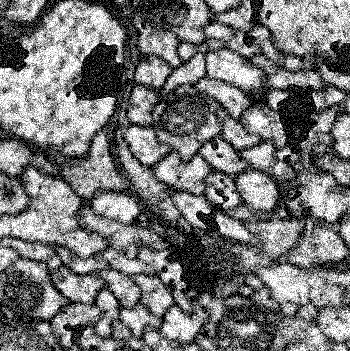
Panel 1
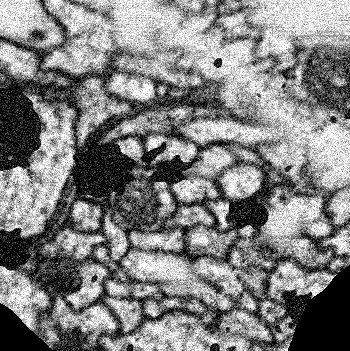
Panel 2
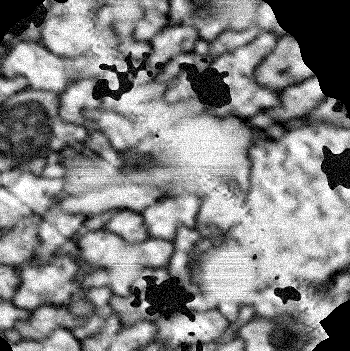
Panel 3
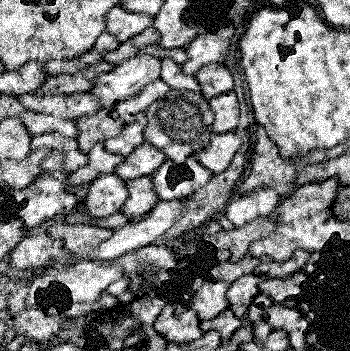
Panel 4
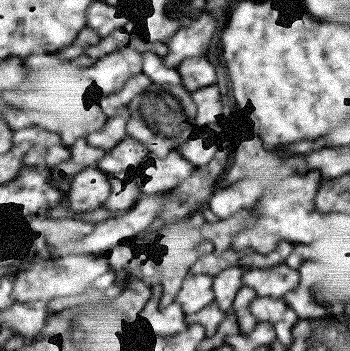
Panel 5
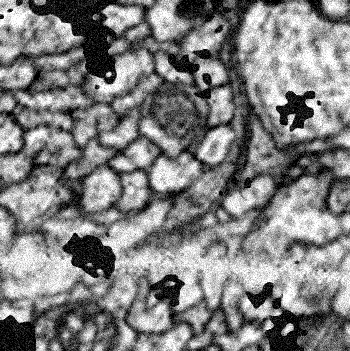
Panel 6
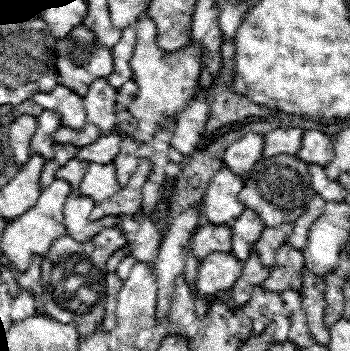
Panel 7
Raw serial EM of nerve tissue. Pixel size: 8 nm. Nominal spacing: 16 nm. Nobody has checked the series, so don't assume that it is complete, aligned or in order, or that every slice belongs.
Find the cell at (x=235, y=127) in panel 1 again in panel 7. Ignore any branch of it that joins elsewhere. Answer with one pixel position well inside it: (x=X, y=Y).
(x=271, y=239)

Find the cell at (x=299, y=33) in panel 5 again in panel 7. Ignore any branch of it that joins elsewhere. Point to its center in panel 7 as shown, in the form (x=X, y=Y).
(x=298, y=51)

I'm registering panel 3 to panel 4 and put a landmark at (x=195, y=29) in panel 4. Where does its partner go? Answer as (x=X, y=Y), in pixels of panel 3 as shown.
(x=275, y=324)

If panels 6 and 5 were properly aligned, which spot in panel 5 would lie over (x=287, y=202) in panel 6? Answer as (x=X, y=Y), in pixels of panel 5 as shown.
(x=274, y=202)

